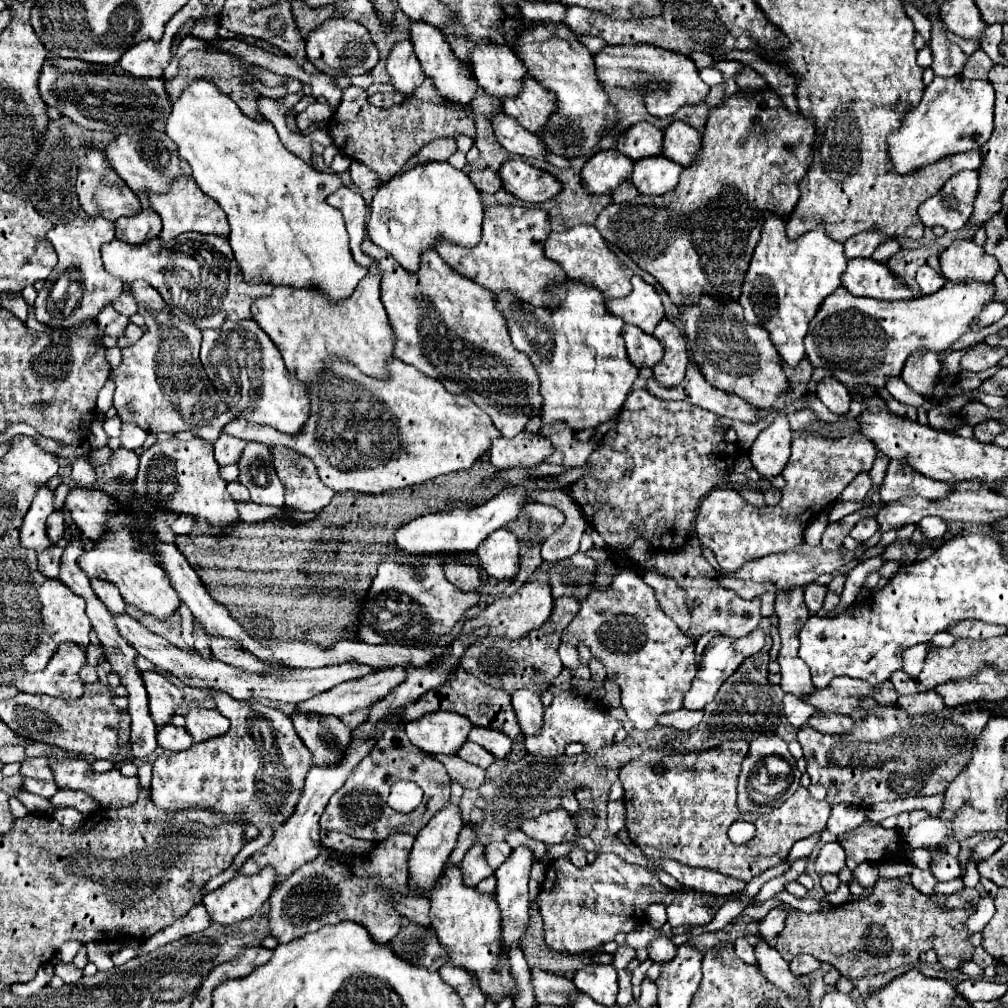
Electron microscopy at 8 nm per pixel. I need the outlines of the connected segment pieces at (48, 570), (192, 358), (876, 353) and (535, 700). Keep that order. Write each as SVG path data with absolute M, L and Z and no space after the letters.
M66 518L66 532L64 536L56 542L56 544L50 544L46 550L42 550L38 554L38 568L44 576L48 578L58 578L58 570L60 570L60 556L62 556L62 550L66 548L66 544L72 540L74 536L74 530L72 528L72 520Z
M144 280L126 284L126 290L136 296L138 314L148 328L134 346L122 348L122 362L114 370L114 406L118 416L122 422L134 422L150 434L188 430L198 438L216 442L222 428L236 420L236 416L222 402L220 392L200 364L200 330L178 320L162 296L150 284L144 284Z
M968 280L964 284L946 282L938 292L912 300L876 300L852 296L846 288L836 288L824 298L816 316L810 320L804 348L814 368L826 366L836 380L854 390L854 380L866 380L878 390L888 376L898 376L906 358L916 348L934 352L948 350L960 336L970 330L972 320L994 302L994 282Z
M516 690L512 694L512 708L518 716L518 724L526 736L540 732L544 706L540 702L540 694L532 690Z

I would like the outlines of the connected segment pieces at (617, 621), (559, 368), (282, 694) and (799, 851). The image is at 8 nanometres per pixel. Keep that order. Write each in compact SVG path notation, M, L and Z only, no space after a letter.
M618 568L608 588L590 590L574 620L564 628L562 642L572 646L582 642L590 648L592 656L606 666L608 678L620 686L622 708L628 720L642 732L658 726L662 714L682 708L682 698L698 670L696 644L660 610L654 590L634 572L634 568Z
M568 278L562 284L550 284L548 294L558 300L556 308L550 308L550 306L536 308L528 302L516 300L510 292L496 294L496 308L506 320L512 344L516 346L518 352L524 352L530 358L540 378L540 394L544 398L542 410L540 410L542 420L546 424L564 420L572 430L594 428L610 420L624 406L624 400L638 376L638 368L632 366L626 358L626 348L622 338L624 320L608 314L602 292L598 292L598 288L594 286L584 284L582 280Z
M114 614L114 624L120 632L122 638L126 638L140 656L148 658L152 664L160 666L162 670L174 674L178 680L182 680L186 686L194 686L194 688L220 688L226 694L232 694L236 700L258 700L258 698L268 698L268 700L280 700L280 702L292 702L292 704L300 704L320 692L326 692L346 680L352 678L362 678L368 672L372 672L372 668L368 666L358 666L358 664L340 664L340 666L324 666L324 668L290 668L288 672L284 670L284 676L276 676L274 674L246 674L234 666L228 666L224 662L218 660L202 660L200 656L192 656L186 650L176 648L174 644L170 644L168 640L164 640L162 636L152 634L150 630L146 630L138 620L130 618L128 614Z
M820 832L812 834L810 838L804 838L804 840L796 842L796 844L792 846L790 854L788 854L788 860L794 862L794 860L798 860L798 858L802 858L802 856L808 856L808 854L814 850L814 846L816 846L818 842L820 842Z

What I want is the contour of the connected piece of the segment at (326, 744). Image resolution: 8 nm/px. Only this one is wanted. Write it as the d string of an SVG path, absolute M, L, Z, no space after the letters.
M296 712L290 718L298 736L312 752L314 766L334 766L342 762L352 736L340 718L320 716L320 720L316 720L316 716L296 716Z

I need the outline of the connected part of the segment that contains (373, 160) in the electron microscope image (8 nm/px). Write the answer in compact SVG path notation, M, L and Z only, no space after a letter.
M424 80L422 86L416 90L414 98L404 100L404 104L396 108L376 108L368 102L368 92L358 86L350 86L342 94L342 102L336 108L332 120L328 122L328 134L332 134L336 146L342 154L350 156L352 160L358 160L366 164L370 170L374 170L378 176L394 176L404 170L404 164L428 142L454 134L470 134L472 138L476 134L474 128L474 116L472 120L464 114L452 112L442 106L440 98L430 98L424 92L436 92L432 88L432 80Z

